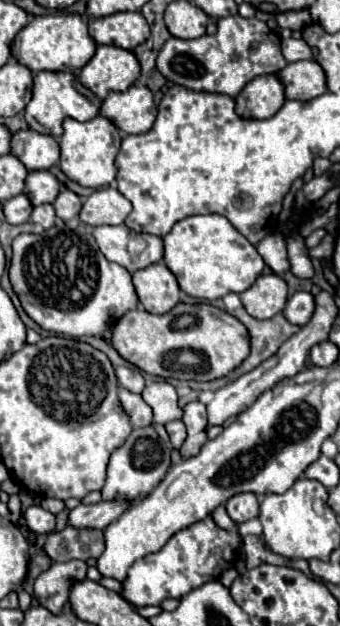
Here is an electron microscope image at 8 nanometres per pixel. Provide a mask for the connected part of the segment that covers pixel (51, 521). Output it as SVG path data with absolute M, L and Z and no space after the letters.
M31 506L25 512L25 518L27 518L27 526L35 534L49 534L55 530L55 516L49 510L43 510L41 506Z

